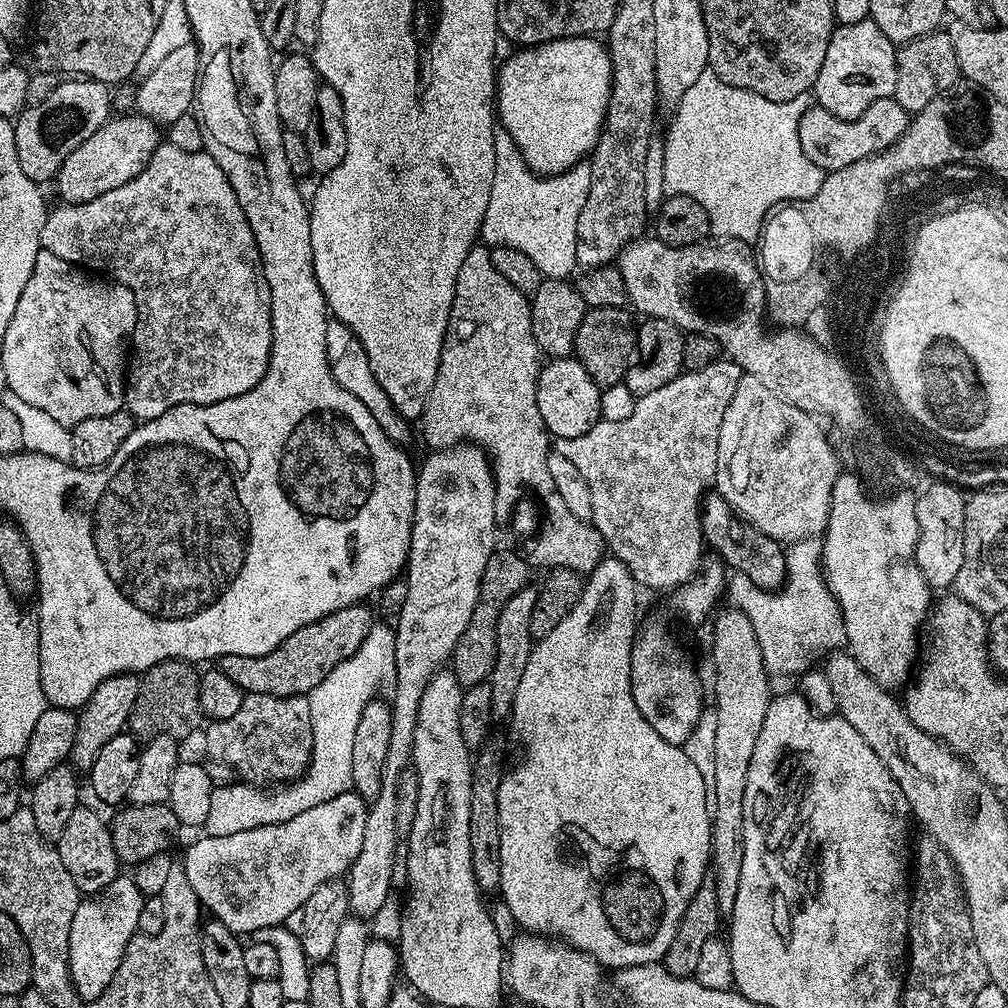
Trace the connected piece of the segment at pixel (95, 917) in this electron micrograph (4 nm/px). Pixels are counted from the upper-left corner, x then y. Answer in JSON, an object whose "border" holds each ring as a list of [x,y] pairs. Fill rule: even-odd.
{"border":[[[120,874],[102,891],[79,901],[70,924],[65,955],[68,958],[69,980],[81,1000],[96,1000],[108,988],[121,965],[126,946],[137,935],[138,919],[145,899],[133,877]]]}

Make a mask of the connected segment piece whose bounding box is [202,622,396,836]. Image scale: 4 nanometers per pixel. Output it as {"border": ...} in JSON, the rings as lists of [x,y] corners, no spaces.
{"border":[[[380,622],[373,623],[355,654],[334,666],[334,670],[330,670],[330,674],[326,674],[318,687],[307,695],[312,723],[312,763],[308,771],[301,779],[271,790],[247,782],[213,788],[206,822],[202,825],[207,835],[238,834],[238,830],[281,824],[302,814],[302,810],[330,802],[330,798],[338,798],[338,794],[352,788],[350,758],[354,751],[354,730],[358,730],[358,718],[362,718],[364,707],[379,693],[376,691],[396,679],[395,642],[395,631],[389,625],[387,628]]]}

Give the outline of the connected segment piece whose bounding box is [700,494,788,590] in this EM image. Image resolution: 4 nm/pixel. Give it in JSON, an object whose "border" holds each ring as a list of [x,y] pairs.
{"border":[[[719,494],[705,496],[700,509],[700,525],[704,531],[704,542],[709,549],[717,552],[719,559],[733,573],[750,578],[754,586],[779,590],[784,587],[784,578],[788,575],[786,552],[780,541],[758,531],[749,520],[736,512],[727,500]]]}

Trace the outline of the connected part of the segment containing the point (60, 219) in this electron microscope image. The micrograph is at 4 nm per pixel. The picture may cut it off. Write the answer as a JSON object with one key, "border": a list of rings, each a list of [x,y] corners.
{"border":[[[160,143],[154,150],[150,162],[142,172],[134,177],[126,186],[118,186],[118,190],[110,190],[90,202],[81,204],[61,203],[60,208],[53,207],[49,211],[40,235],[41,249],[57,258],[100,274],[107,274],[116,283],[126,286],[134,294],[136,303],[136,325],[130,341],[130,355],[126,360],[126,387],[124,390],[124,408],[133,421],[153,420],[166,410],[179,404],[213,404],[226,398],[238,398],[238,394],[246,394],[258,386],[258,382],[266,374],[266,366],[270,362],[272,349],[272,315],[270,314],[270,290],[266,286],[266,278],[260,270],[260,255],[254,242],[254,234],[250,230],[250,222],[246,222],[246,214],[242,206],[238,206],[238,198],[218,162],[207,152],[191,152],[178,150],[178,146]]]}

